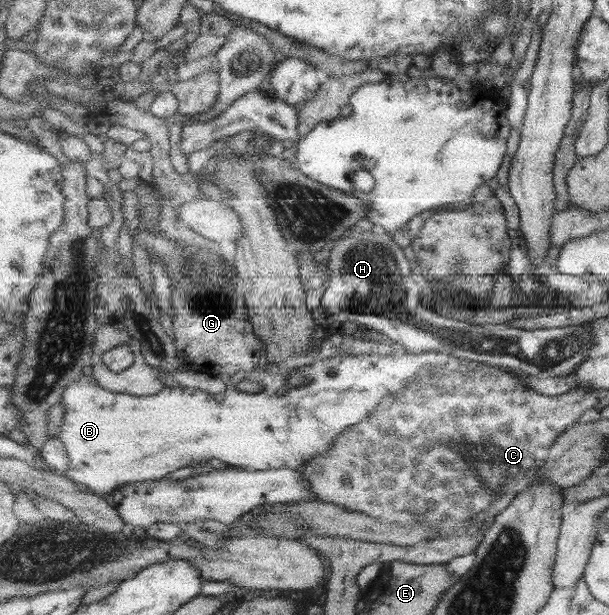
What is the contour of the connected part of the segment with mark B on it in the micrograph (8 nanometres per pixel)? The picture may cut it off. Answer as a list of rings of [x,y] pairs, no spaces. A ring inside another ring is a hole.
[[[431,352],[431,354],[402,354],[395,353],[389,355],[375,355],[375,354],[349,354],[337,355],[331,357],[330,359],[315,359],[312,362],[300,362],[297,367],[291,367],[291,369],[286,367],[278,367],[276,373],[269,373],[264,369],[255,369],[251,372],[241,371],[237,374],[231,375],[228,383],[227,390],[225,392],[225,397],[222,401],[217,402],[213,398],[213,394],[210,392],[199,390],[198,388],[191,387],[166,387],[157,394],[151,396],[141,396],[125,394],[113,390],[107,390],[105,387],[101,386],[94,375],[86,376],[81,375],[77,380],[74,380],[72,384],[66,388],[64,392],[64,397],[62,404],[65,406],[66,413],[63,417],[63,423],[59,428],[57,436],[64,442],[69,455],[69,470],[65,470],[63,473],[66,480],[74,485],[82,487],[84,490],[89,492],[97,493],[98,495],[109,496],[117,489],[122,486],[141,482],[141,481],[158,481],[166,478],[167,474],[175,472],[175,470],[181,470],[181,468],[187,468],[187,466],[198,468],[199,462],[207,462],[211,458],[217,458],[225,463],[229,467],[233,468],[248,468],[250,470],[271,470],[277,468],[289,467],[293,470],[301,469],[302,466],[312,458],[319,455],[324,455],[329,449],[333,448],[337,437],[345,430],[345,426],[351,426],[351,424],[357,424],[361,420],[365,420],[371,412],[373,412],[377,405],[388,395],[387,392],[401,392],[415,376],[421,368],[425,366],[447,366],[448,369],[461,370],[461,372],[468,373],[471,369],[484,369],[489,366],[485,362],[475,362],[473,360],[459,360],[459,358],[453,358],[449,354],[443,354],[441,352]],[[295,373],[303,373],[308,378],[308,384],[302,384],[301,386],[290,386],[288,384],[288,378]],[[242,380],[252,380],[253,382],[258,382],[262,384],[263,390],[258,393],[251,393],[241,391],[238,389],[238,384]]]

